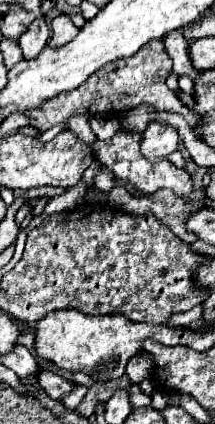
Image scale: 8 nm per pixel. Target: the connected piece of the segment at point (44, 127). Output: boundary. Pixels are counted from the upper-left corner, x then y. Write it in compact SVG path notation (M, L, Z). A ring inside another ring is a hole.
M153 40L153 42L145 44L137 54L133 54L133 64L125 64L123 68L115 68L115 70L97 70L77 90L57 94L57 98L43 102L39 106L39 110L25 110L25 116L29 118L31 128L35 128L35 130L39 130L39 134L43 134L53 126L67 124L69 118L75 114L91 118L97 114L117 114L117 112L127 112L131 108L137 108L141 104L151 104L155 110L167 110L167 112L181 114L187 120L187 124L191 126L191 130L197 130L199 114L195 114L189 106L185 106L165 86L165 80L169 74L171 74L171 58L165 52L163 40Z

